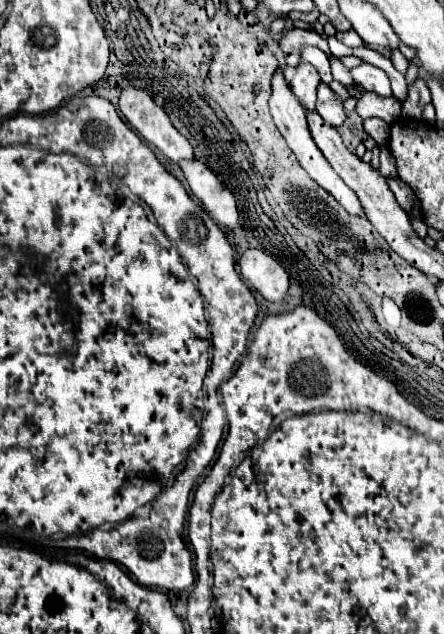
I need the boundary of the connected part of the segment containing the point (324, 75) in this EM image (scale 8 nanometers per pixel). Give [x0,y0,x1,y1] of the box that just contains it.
[301,47,331,83]

